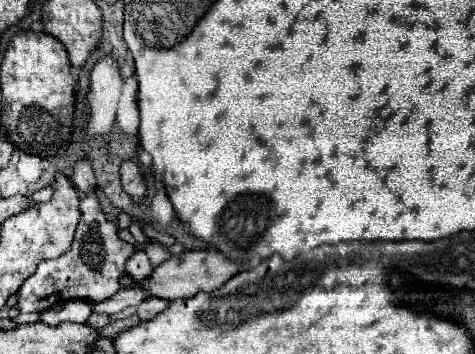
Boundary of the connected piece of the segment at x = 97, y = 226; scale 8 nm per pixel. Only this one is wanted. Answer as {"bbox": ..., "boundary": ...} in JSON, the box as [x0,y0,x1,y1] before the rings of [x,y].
{"bbox":[17,160,135,312],"boundary":[[[79,160],[75,164],[75,172],[71,180],[79,190],[85,190],[85,198],[79,204],[81,220],[73,238],[73,246],[61,258],[41,262],[37,266],[37,272],[21,284],[19,298],[17,298],[19,312],[43,312],[53,308],[55,304],[75,300],[75,298],[89,300],[89,302],[103,302],[123,288],[119,280],[121,276],[127,274],[125,262],[135,254],[135,246],[123,242],[117,236],[117,226],[113,222],[107,222],[101,210],[99,196],[95,194],[97,180],[87,160]]]}

